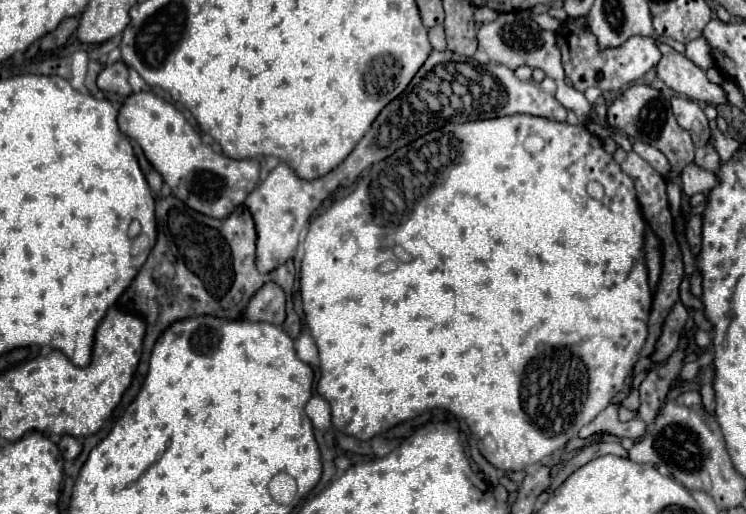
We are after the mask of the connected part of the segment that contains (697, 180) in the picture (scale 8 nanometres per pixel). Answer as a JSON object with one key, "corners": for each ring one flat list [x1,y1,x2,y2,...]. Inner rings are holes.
{"corners":[[688,164,680,172,680,180,682,180,682,190,686,196,708,192,712,186,716,186,716,176,704,168,698,168,696,164]]}

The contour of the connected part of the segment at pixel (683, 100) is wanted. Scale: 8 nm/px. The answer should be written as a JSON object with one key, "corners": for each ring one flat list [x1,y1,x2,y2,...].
{"corners":[[672,96,670,104,672,104,672,112,674,112,678,124,692,134,692,140,696,142,696,146,708,144,710,126,708,126,708,118,702,112,700,104,686,96]]}

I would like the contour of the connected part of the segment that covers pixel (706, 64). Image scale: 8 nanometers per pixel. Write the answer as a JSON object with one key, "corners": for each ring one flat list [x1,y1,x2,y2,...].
{"corners":[[699,37,686,44,686,58,692,60,696,66,700,66,702,70,708,70,714,66,714,58,712,52,704,37]]}

